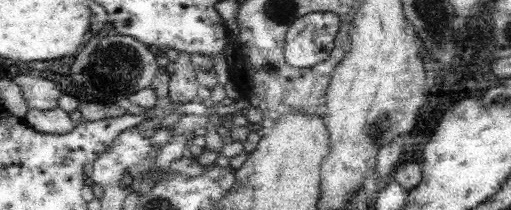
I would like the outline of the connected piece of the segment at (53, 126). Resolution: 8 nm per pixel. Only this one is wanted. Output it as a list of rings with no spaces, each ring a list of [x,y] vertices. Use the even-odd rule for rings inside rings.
[[[62,108],[52,110],[28,109],[25,121],[38,132],[62,135],[74,130],[74,120]]]

